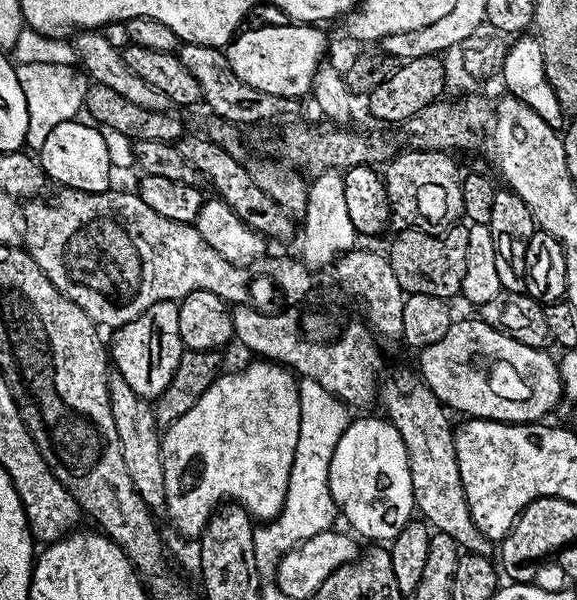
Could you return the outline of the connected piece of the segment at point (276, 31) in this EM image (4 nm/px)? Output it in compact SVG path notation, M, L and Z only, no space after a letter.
M315 24L287 25L291 26L244 29L227 43L225 53L229 68L233 68L233 72L237 72L237 76L249 84L249 88L261 88L261 92L269 92L273 96L303 100L306 94L308 97L312 93L315 72L321 65L319 57L327 50L327 38Z

